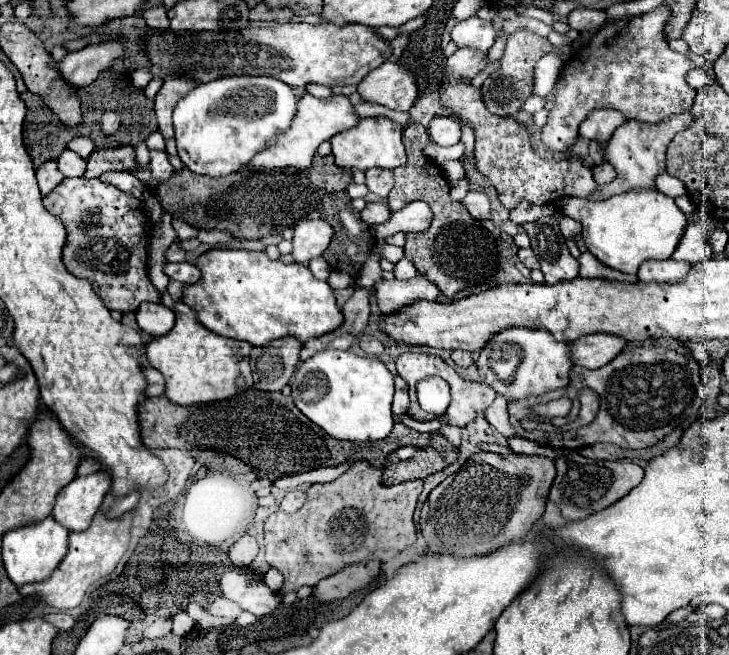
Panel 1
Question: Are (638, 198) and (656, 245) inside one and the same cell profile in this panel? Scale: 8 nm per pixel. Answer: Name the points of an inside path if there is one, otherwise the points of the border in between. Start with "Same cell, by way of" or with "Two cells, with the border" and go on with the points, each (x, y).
Same cell, by way of (641, 228)

